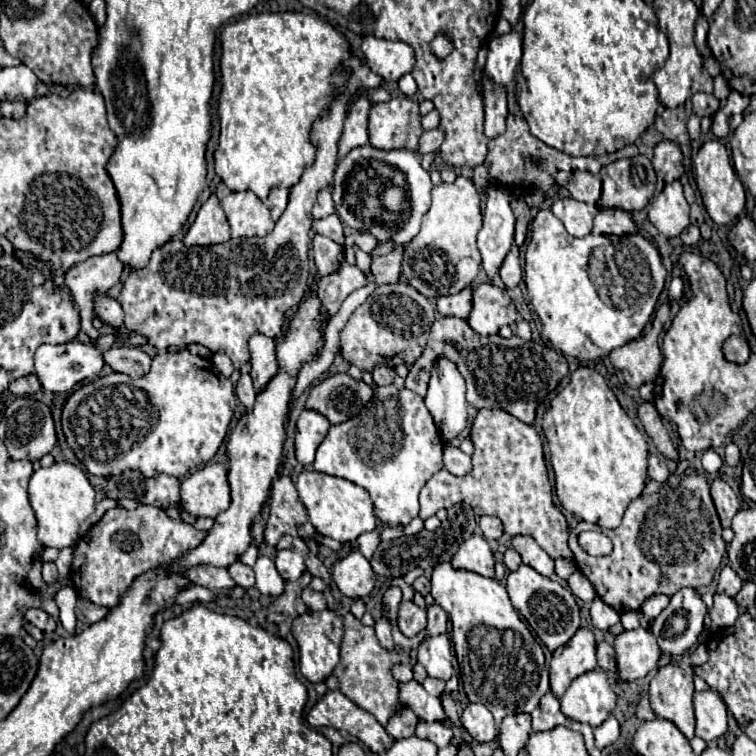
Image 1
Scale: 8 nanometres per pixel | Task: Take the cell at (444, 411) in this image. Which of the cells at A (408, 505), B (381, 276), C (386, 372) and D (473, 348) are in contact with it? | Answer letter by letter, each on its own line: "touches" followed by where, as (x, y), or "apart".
A: touches (434, 420)
B: apart
C: apart
D: touches (458, 372)

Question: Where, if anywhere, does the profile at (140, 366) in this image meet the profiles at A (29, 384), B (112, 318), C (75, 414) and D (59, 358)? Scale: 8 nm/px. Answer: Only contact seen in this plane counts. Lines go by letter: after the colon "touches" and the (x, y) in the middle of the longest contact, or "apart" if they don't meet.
A: apart
B: apart
C: touches (133, 376)
D: touches (106, 350)

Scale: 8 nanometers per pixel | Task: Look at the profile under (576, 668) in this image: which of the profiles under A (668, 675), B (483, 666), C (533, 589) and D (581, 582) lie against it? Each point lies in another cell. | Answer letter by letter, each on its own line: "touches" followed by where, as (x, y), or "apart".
A: apart
B: touches (549, 677)
C: touches (566, 641)
D: apart

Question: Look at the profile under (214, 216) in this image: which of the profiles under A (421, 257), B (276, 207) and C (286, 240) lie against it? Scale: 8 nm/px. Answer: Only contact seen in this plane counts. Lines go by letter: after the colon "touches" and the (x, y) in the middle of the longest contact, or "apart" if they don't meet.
A: apart
B: apart
C: touches (204, 246)

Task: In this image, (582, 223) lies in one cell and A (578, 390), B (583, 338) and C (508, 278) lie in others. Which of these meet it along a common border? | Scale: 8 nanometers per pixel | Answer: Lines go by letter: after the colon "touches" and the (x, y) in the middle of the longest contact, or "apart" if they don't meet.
A: apart
B: touches (564, 225)
C: apart

